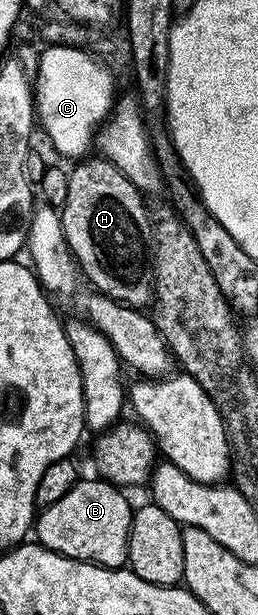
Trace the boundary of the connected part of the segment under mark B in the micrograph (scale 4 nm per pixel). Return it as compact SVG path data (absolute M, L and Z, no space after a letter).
M102 477L94 478L80 478L73 489L69 489L69 493L61 497L61 501L42 508L33 524L33 531L34 534L39 534L38 542L50 551L56 551L70 559L96 563L99 567L122 567L127 563L127 542L131 532L133 507L132 504L127 504L127 499L123 496L126 494L116 484L109 483Z

